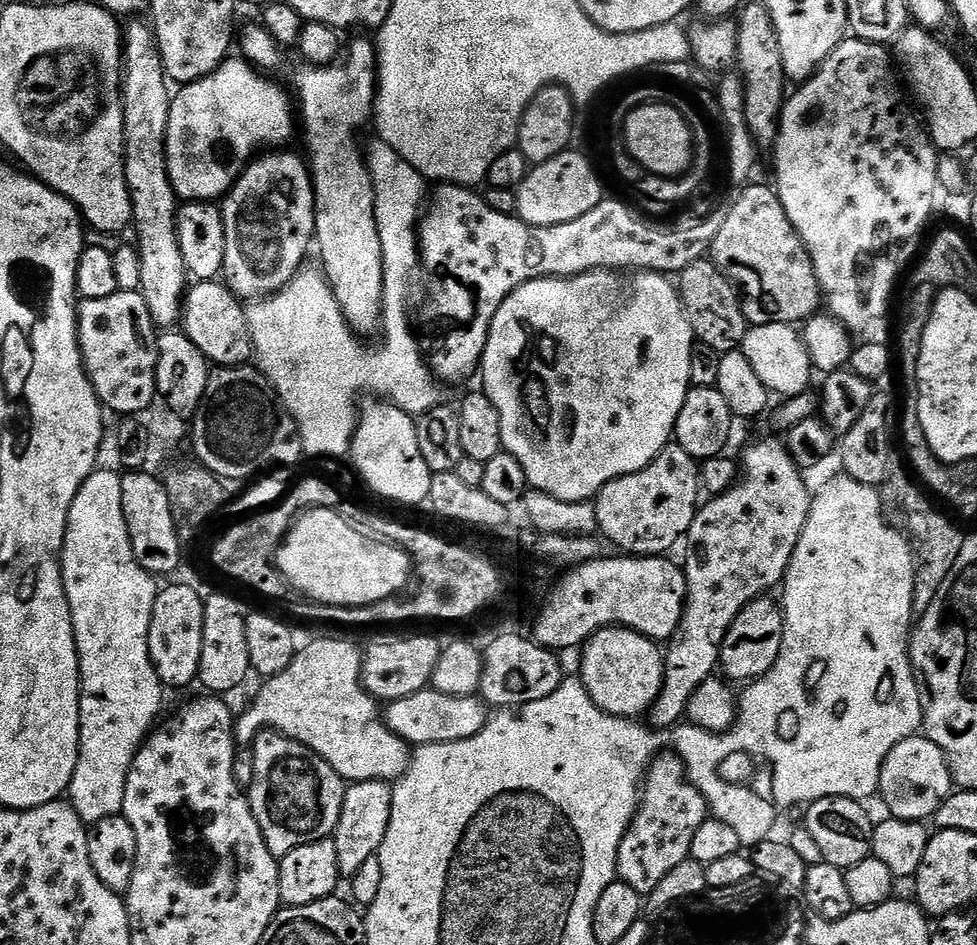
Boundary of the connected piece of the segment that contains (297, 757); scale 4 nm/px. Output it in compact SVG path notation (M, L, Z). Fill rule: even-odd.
M271 730L261 731L252 741L250 751L252 751L252 789L249 787L246 795L270 854L279 858L290 854L290 850L298 846L306 846L306 842L329 839L340 821L346 791L346 781L332 769L330 762L314 754L314 750Z

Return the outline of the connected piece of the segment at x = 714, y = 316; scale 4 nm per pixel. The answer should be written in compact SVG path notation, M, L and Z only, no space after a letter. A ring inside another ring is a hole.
M705 258L686 266L678 274L678 291L684 303L684 313L692 327L693 337L706 346L714 346L722 354L735 352L744 343L744 335L750 327L740 305L740 293L720 272L717 264Z

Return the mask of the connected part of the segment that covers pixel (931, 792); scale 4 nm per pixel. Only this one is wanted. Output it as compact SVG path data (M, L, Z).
M917 734L898 742L898 746L890 750L882 766L878 796L879 799L884 799L884 804L888 807L887 815L897 820L931 821L935 817L938 806L942 806L942 802L946 802L946 798L952 795L953 791L954 785L946 762L946 754L938 746L934 746L934 742L930 742L923 734Z

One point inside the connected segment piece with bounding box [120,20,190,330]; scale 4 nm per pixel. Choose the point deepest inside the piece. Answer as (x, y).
(145, 100)

